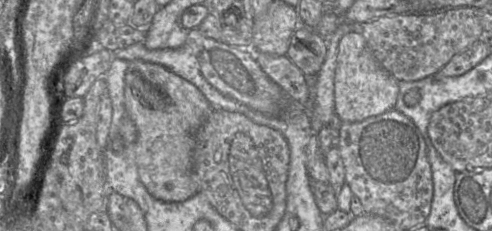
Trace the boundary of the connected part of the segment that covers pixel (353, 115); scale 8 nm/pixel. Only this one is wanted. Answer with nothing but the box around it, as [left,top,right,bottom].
[334,30,398,122]

